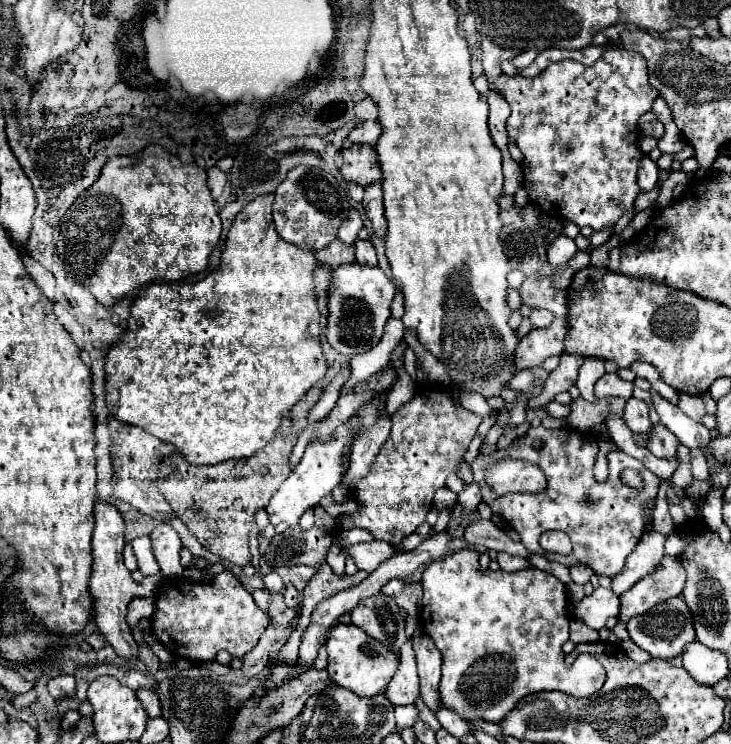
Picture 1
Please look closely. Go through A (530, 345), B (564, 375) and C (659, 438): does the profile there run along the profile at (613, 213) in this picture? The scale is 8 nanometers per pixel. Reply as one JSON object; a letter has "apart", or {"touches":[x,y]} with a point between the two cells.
{"A":"apart","B":"apart","C":"apart"}

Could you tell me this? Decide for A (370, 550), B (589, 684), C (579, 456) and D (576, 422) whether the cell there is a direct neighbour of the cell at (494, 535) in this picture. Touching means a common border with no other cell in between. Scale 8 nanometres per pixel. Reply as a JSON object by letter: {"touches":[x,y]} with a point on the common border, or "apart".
{"A":"apart","B":{"touches":[474,548]},"C":{"touches":[524,546]},"D":"apart"}

